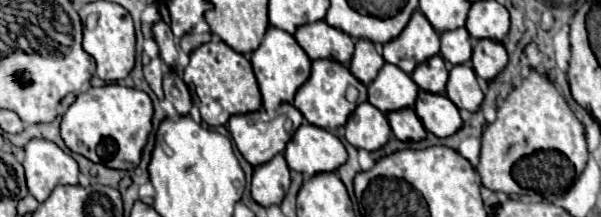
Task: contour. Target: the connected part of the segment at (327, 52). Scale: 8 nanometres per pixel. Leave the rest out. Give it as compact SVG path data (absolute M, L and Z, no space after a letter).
M322 20L300 26L294 38L310 60L334 60L344 66L350 64L356 46L348 34L328 26Z

